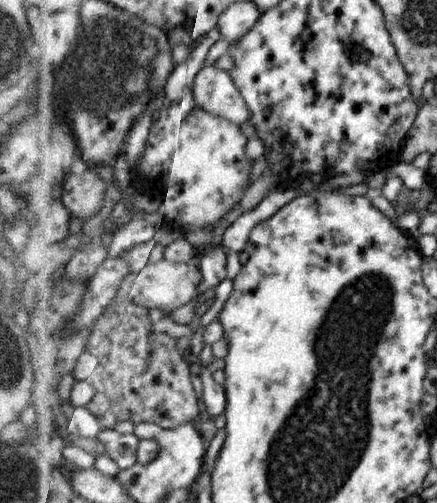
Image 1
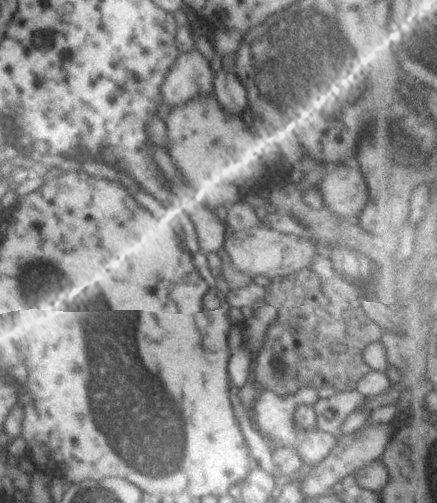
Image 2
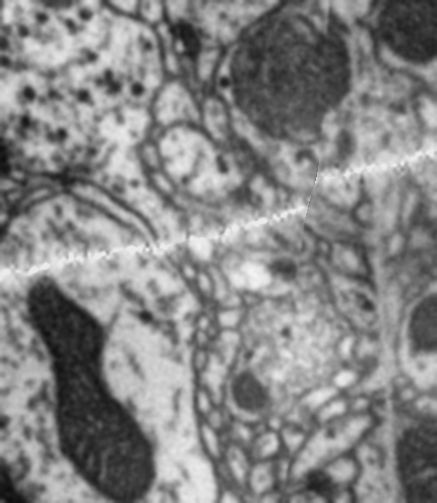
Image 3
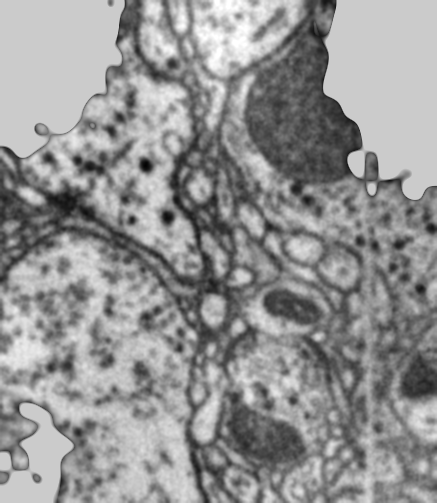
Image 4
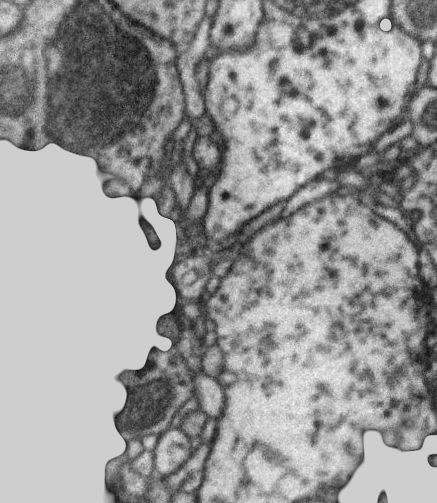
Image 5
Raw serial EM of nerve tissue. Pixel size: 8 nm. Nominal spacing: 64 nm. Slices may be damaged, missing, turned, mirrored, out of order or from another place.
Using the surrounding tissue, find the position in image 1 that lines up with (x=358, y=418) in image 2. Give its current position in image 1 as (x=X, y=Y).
(x=95, y=457)

